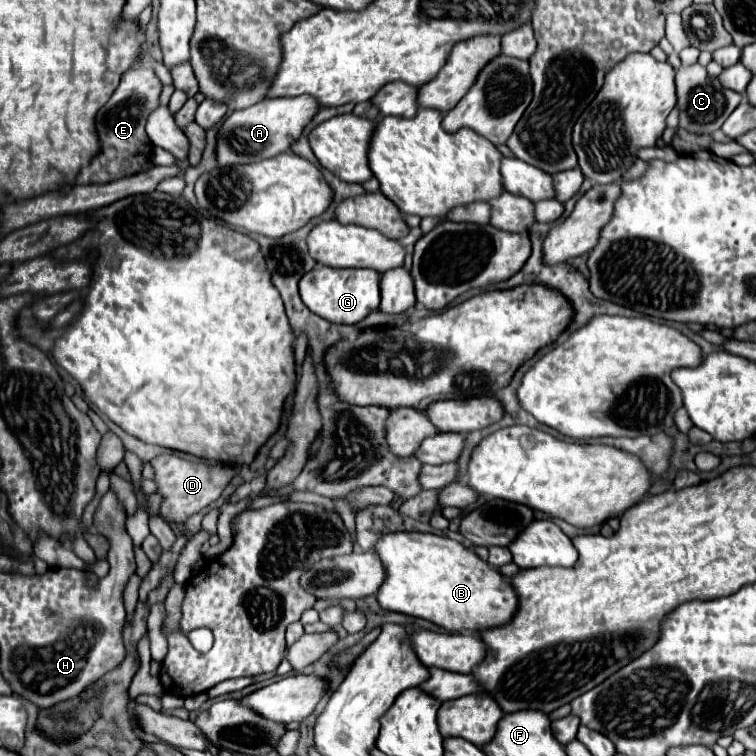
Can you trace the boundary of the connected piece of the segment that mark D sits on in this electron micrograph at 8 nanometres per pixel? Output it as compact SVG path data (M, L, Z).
M174 454L154 458L152 466L156 470L154 482L158 484L158 492L164 496L164 502L160 506L160 516L164 520L174 520L174 522L184 522L188 516L206 508L212 500L216 500L222 494L230 478L236 474L234 466L226 466L226 464L212 466L204 462L188 462Z

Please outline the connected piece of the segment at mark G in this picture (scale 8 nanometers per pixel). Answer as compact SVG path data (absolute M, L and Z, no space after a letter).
M314 266L312 272L308 272L300 280L300 296L304 304L316 312L318 316L324 316L326 320L332 320L336 324L358 324L364 320L370 312L378 310L380 304L380 288L378 288L380 274L374 270L352 270L352 268L330 268L330 266Z

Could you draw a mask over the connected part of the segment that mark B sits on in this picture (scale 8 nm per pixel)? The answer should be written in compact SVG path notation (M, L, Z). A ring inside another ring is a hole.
M394 532L382 536L374 552L386 568L386 580L376 594L384 610L430 620L448 632L476 634L504 626L516 614L518 596L510 580L456 540L422 532Z

